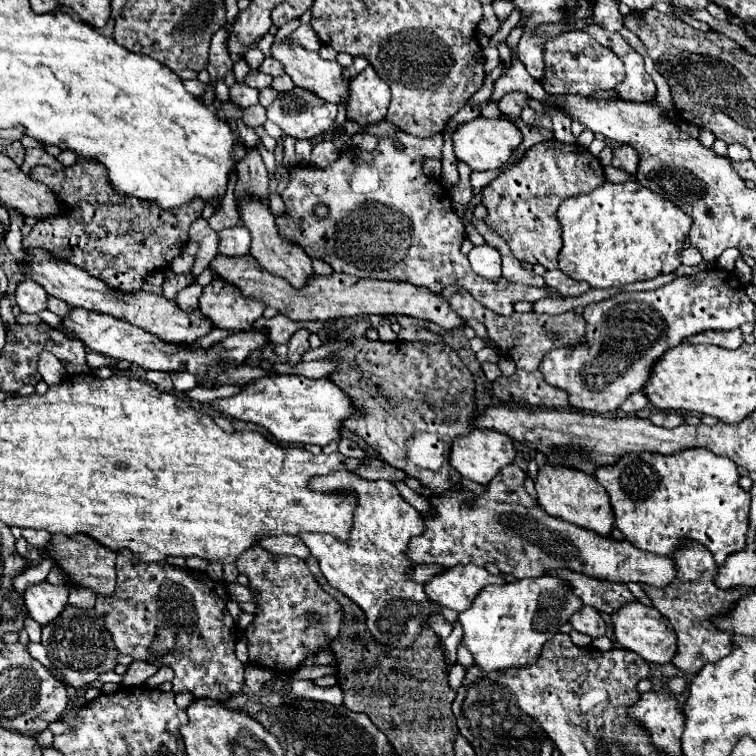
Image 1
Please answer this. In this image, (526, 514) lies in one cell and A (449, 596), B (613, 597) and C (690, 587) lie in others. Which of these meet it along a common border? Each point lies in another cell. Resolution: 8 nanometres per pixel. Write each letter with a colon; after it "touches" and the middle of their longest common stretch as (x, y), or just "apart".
A: touches (465, 564)
B: touches (590, 575)
C: touches (668, 581)

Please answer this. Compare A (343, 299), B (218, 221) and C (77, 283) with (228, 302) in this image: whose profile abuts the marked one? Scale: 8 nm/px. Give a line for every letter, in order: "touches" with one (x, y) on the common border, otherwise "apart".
A: touches (240, 291)
B: apart
C: touches (207, 317)

